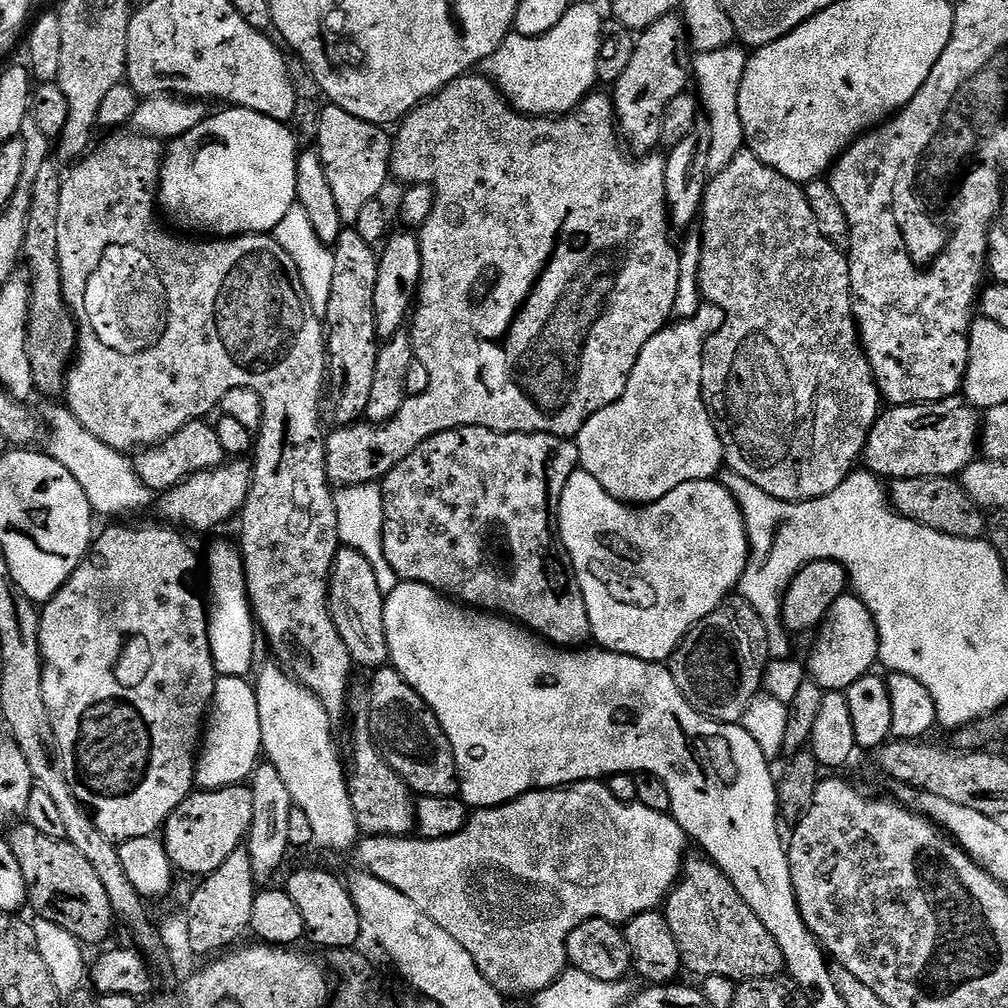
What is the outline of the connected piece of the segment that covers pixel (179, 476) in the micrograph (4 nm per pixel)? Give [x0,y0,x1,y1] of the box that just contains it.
[134,420,225,494]

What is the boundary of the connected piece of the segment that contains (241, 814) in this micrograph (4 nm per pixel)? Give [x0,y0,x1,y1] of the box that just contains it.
[164,787,254,878]

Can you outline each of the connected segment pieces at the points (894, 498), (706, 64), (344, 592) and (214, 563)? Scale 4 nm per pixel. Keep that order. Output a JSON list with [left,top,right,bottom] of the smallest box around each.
[[890,476,986,540],[690,46,749,174],[331,547,389,670],[208,547,258,677]]

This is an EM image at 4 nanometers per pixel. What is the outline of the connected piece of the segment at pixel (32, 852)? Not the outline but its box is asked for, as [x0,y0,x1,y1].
[10,822,117,945]

